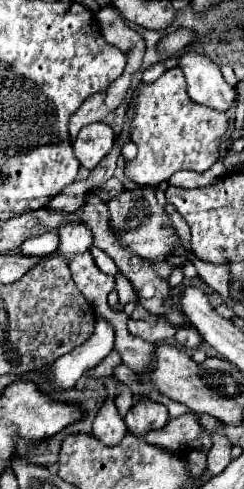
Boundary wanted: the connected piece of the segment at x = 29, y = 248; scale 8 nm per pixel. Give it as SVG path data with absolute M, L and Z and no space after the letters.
M50 231L38 237L30 237L22 243L20 253L32 257L48 257L58 249L58 231Z

